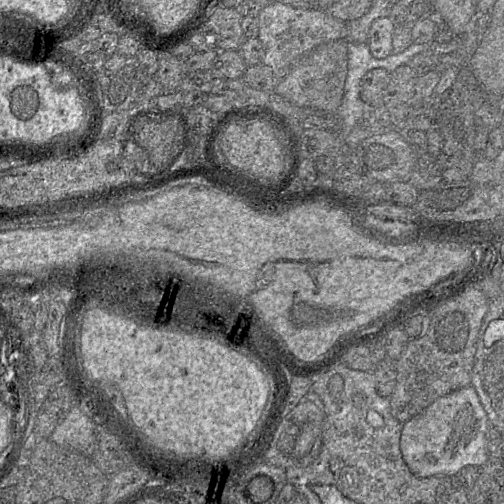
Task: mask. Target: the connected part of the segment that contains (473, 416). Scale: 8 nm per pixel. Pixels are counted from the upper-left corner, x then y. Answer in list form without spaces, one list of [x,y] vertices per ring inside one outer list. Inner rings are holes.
[[[472,385],[436,399],[418,415],[402,424],[400,450],[404,462],[417,478],[436,474],[455,476],[468,465],[482,466],[488,459],[488,416]]]

